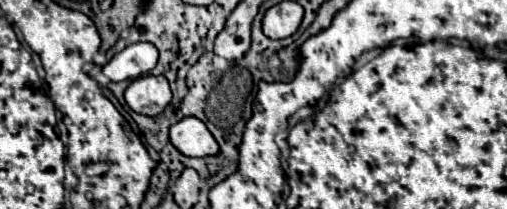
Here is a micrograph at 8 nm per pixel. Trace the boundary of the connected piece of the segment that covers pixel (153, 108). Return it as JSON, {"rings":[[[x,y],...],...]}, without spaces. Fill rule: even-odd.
{"rings":[[[143,75],[129,83],[125,91],[127,105],[141,115],[159,115],[171,99],[169,83],[163,75]]]}

